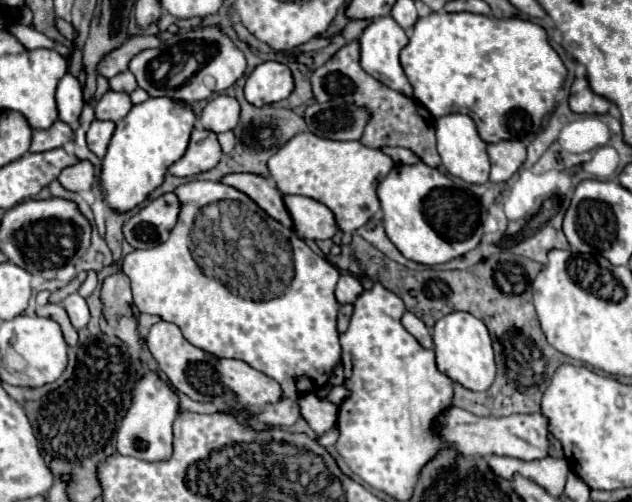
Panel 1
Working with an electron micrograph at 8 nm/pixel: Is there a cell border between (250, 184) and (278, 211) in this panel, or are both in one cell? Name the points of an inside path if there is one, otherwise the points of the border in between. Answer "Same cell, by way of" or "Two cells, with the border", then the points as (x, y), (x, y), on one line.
Same cell, by way of (275, 211)

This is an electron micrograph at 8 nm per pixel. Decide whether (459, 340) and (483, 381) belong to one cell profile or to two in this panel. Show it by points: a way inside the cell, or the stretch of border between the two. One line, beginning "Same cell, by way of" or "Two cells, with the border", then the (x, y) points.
Same cell, by way of (476, 361)

